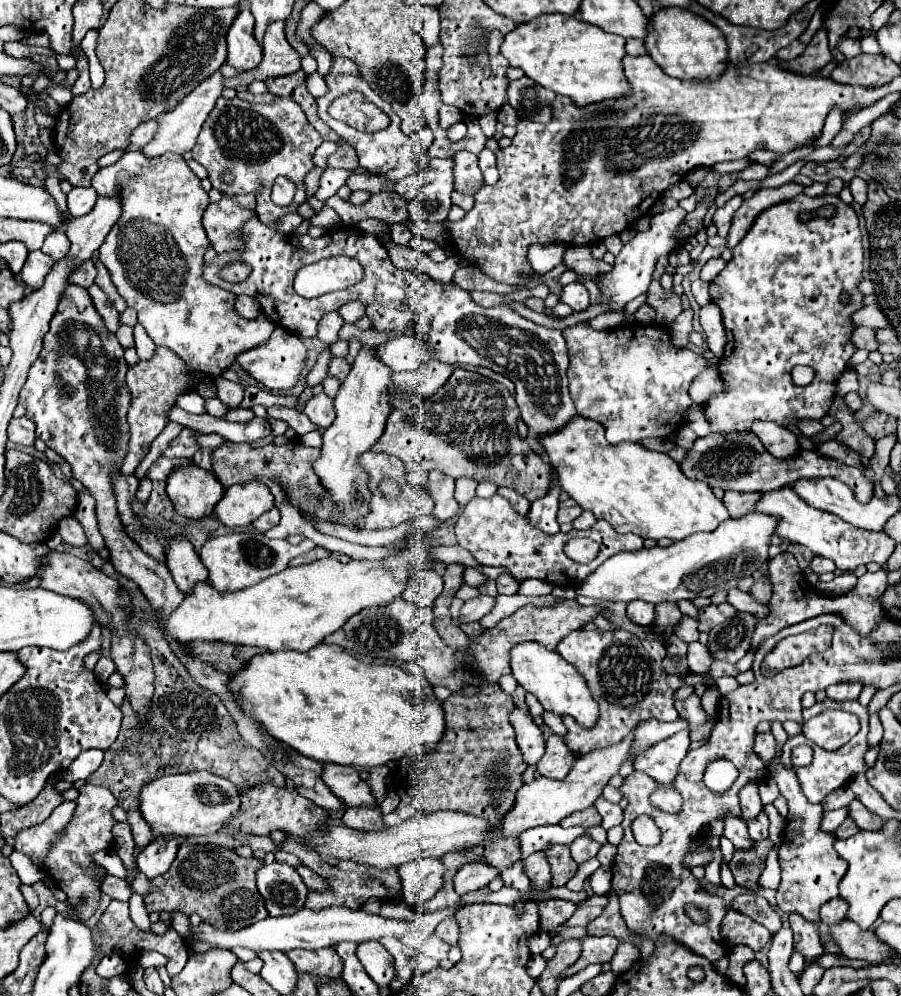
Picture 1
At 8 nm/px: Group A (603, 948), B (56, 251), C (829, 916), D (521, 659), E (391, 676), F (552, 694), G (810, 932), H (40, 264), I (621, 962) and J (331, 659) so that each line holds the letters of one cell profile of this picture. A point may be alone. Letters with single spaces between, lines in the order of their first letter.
A
B
C
D F
E J
G
H
I

